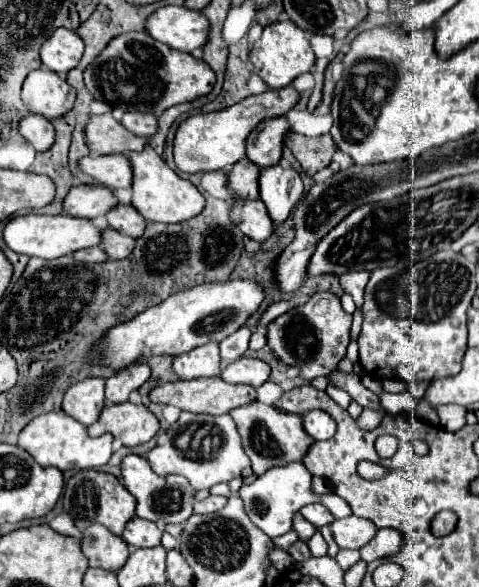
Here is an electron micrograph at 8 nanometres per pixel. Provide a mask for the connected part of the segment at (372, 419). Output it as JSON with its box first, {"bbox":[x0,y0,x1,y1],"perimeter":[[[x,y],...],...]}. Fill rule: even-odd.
{"bbox":[358,406,388,430],"perimeter":[[[380,406],[380,410],[364,410],[362,414],[360,414],[360,418],[358,418],[358,426],[360,428],[364,428],[364,430],[372,430],[372,428],[376,428],[378,424],[380,424],[380,420],[386,416],[388,412]]]}

